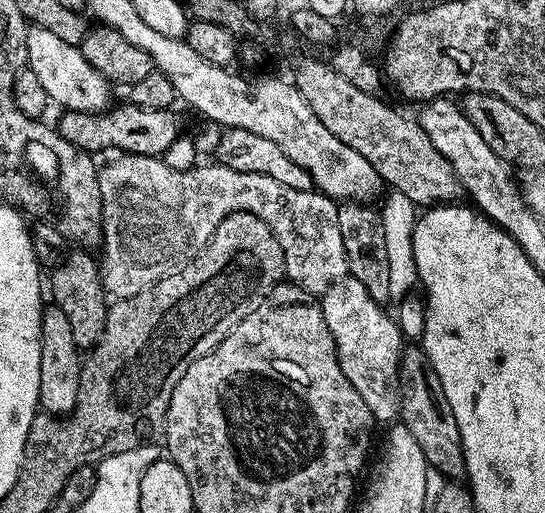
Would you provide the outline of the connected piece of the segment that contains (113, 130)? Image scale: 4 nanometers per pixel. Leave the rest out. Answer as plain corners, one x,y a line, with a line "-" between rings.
130,100
125,101
125,106
115,106
99,114
87,114
82,110
64,110
58,123
60,134
78,148
89,152
104,150
107,146
117,146
117,151
126,154
152,157
163,156
170,144
182,137
180,118
175,114
175,109
142,108
135,106

